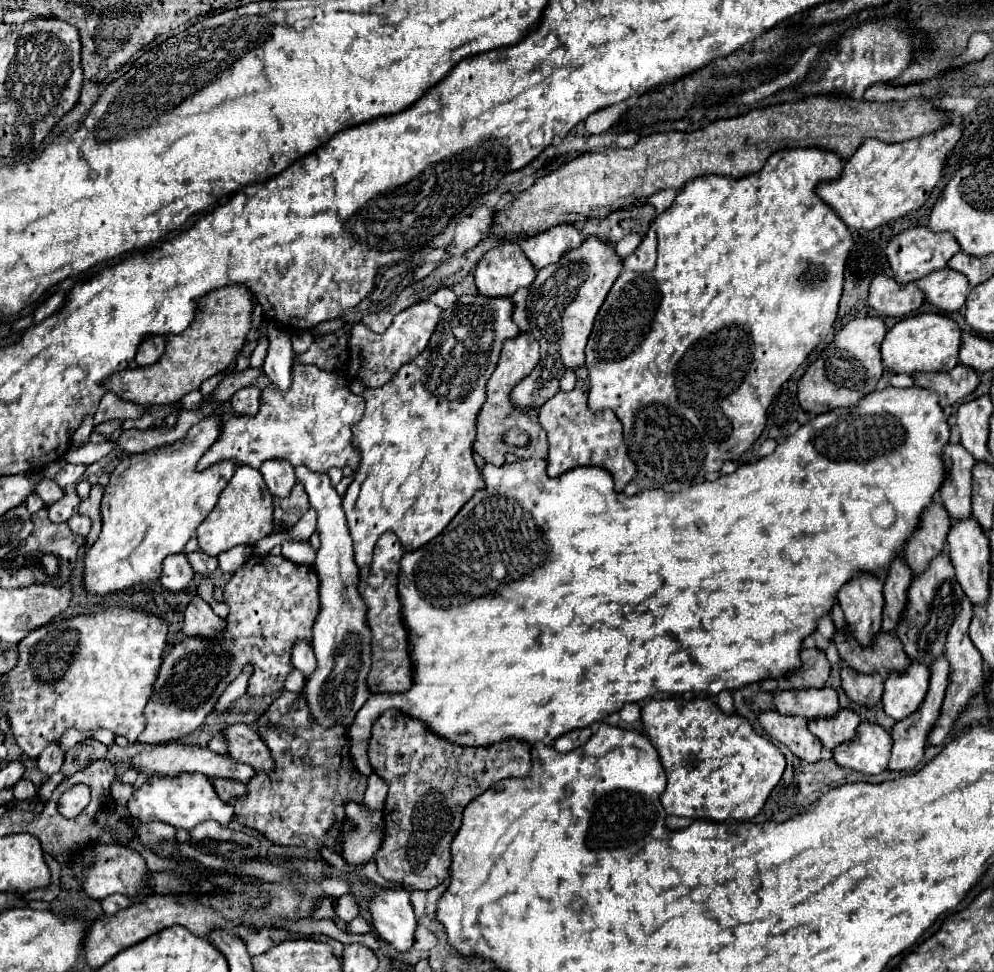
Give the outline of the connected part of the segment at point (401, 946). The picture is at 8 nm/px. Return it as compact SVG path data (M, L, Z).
M380 889L370 901L370 913L380 939L388 941L400 953L410 951L414 945L414 931L418 921L408 891Z

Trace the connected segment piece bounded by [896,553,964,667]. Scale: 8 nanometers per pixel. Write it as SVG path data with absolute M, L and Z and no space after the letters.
M946 553L936 555L936 559L932 559L932 563L928 563L928 571L924 571L924 575L912 577L904 615L896 627L896 635L902 641L902 647L910 659L916 659L930 667L936 657L944 655L946 635L948 635L948 629L950 629L954 617L960 611L962 597L964 597L964 591L962 591L960 583L956 581L954 567Z

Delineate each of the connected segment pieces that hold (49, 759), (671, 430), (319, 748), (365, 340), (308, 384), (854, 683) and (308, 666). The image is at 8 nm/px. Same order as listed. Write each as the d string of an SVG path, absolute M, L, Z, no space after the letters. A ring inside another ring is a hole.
M52 743L40 753L38 767L44 775L54 775L54 773L60 771L62 761L64 761L64 751L58 747L58 743Z
M796 149L776 151L776 155L770 155L768 163L756 175L748 175L744 179L728 179L716 175L692 179L684 185L674 203L656 217L640 247L624 259L624 269L612 285L604 305L600 307L586 345L586 367L590 371L588 407L592 411L604 407L614 409L624 425L624 441L628 449L636 449L636 467L646 477L658 483L696 483L698 473L700 481L704 481L708 473L716 473L720 469L722 461L736 461L740 453L746 453L760 437L766 425L766 411L780 385L790 379L790 375L804 363L808 353L832 331L842 297L844 269L850 253L854 251L854 241L844 221L816 195L816 187L822 181L836 181L842 169L844 161L832 151Z
M284 691L274 703L268 707L268 711L258 715L258 733L264 739L264 743L270 747L272 757L276 759L276 769L272 773L256 773L250 783L248 783L248 795L236 799L236 817L240 823L244 823L250 829L256 829L262 833L268 841L276 845L296 845L296 847L306 847L306 849L334 849L338 855L342 855L340 843L336 837L328 835L334 823L342 829L344 821L348 819L344 813L344 805L354 801L354 803L364 803L364 791L368 779L360 775L354 769L354 763L350 759L350 739L346 735L346 727L336 729L322 729L320 725L312 725L312 717L308 711L308 705L298 697L298 693Z
M420 301L404 311L400 311L392 325L386 329L386 333L378 335L372 333L370 329L366 329L364 325L354 325L352 329L352 337L348 343L348 369L342 373L346 379L358 379L362 383L366 383L368 387L382 387L386 381L392 379L392 375L408 361L412 361L414 357L418 357L424 347L428 345L430 335L434 333L438 319L440 319L442 309L436 307L430 301Z
M294 365L290 389L280 391L270 383L262 391L256 417L230 417L222 427L220 439L200 459L198 469L206 469L224 459L260 467L270 457L282 457L294 467L306 465L318 473L326 473L330 467L350 467L356 471L360 451L352 447L352 425L360 421L362 413L364 399L350 391L342 375L322 371L316 365Z
M848 665L842 667L840 671L842 679L842 689L844 693L858 705L874 707L882 699L882 689L884 689L884 679L882 675L864 675L858 671L852 671Z
M300 639L300 643L292 647L292 665L300 669L304 677L308 677L316 669L316 657L314 657L312 645L306 639Z

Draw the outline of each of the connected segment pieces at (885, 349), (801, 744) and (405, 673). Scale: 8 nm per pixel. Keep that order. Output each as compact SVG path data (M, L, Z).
M918 313L900 319L884 337L880 353L882 363L894 373L918 373L918 371L950 371L958 365L960 327L956 321L938 313Z
M764 711L758 717L762 729L776 741L784 743L794 755L808 763L820 761L822 743L808 731L808 719L780 715L778 711Z
M392 531L384 533L374 547L374 561L370 565L368 577L362 577L358 591L368 607L366 621L372 629L372 667L368 673L368 689L374 693L374 683L380 683L380 691L406 691L412 685L412 663L408 657L408 635L406 627L400 621L400 601L398 601L398 569L404 549Z

